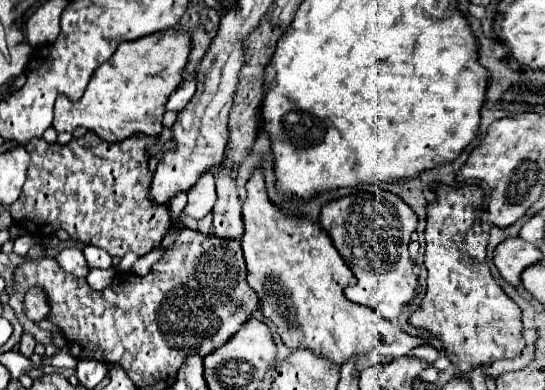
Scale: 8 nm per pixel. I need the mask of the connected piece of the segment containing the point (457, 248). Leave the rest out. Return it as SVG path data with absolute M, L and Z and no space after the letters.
M434 184L434 200L426 204L428 224L426 224L426 256L424 266L428 270L428 288L418 310L410 316L410 324L430 330L438 336L448 350L448 358L460 368L460 372L470 372L476 366L492 364L498 358L514 358L524 350L520 308L506 296L502 286L494 280L486 266L486 246L488 234L482 230L480 214L484 212L484 190L480 186L452 188L446 184Z

